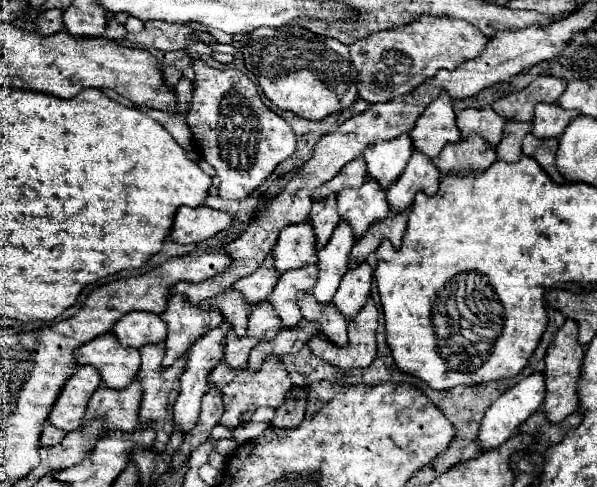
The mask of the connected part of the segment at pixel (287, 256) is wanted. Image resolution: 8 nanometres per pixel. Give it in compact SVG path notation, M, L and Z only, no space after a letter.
M308 222L290 224L280 232L278 244L274 246L274 268L284 274L288 270L316 264L318 250L314 244L314 230Z

